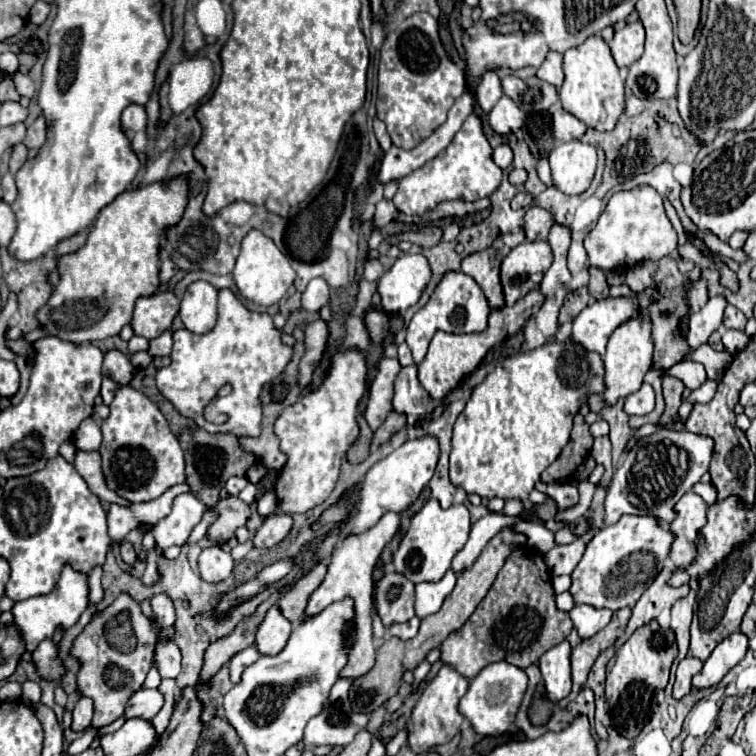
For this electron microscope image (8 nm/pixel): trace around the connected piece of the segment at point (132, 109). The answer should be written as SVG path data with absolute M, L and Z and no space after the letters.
M129 105L121 115L121 129L127 135L127 139L133 139L137 131L147 129L147 113L143 105Z

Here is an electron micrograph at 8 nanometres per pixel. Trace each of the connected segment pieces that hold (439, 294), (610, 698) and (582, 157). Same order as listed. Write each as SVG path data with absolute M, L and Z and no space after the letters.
M447 273L441 283L437 285L435 293L431 295L429 303L419 309L407 329L407 345L413 351L413 361L415 365L419 365L427 353L429 341L437 331L447 331L447 333L475 333L475 331L483 331L487 327L487 317L489 317L489 303L481 291L481 287L475 283L475 279L471 279L465 273Z
M647 623L639 627L615 653L615 663L607 671L605 697L609 703L609 713L613 727L623 737L635 737L651 715L651 699L657 691L665 689L669 681L671 663L677 657L675 633L671 629L661 629L657 623Z
M569 141L549 153L551 181L565 195L581 195L595 175L597 151L589 143Z

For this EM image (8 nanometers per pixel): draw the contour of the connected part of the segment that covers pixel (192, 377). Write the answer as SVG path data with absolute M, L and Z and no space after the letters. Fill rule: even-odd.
M221 289L219 319L209 333L195 335L187 329L173 331L173 351L169 355L171 363L157 373L157 389L175 405L183 417L193 419L207 433L257 437L261 431L261 405L257 399L259 391L265 383L281 375L281 371L291 361L291 355L293 349L281 343L279 331L273 327L273 319L267 313L253 313L245 309L229 289ZM225 383L233 387L229 393L229 419L223 425L213 425L205 421L203 407Z

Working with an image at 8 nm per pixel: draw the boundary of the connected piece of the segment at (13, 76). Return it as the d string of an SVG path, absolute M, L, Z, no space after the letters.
M13 71L13 73L7 73L7 77L13 81L13 85L15 85L15 89L19 91L19 95L29 97L29 99L33 97L35 85L33 85L33 81L31 81L29 75L23 75L21 71Z

